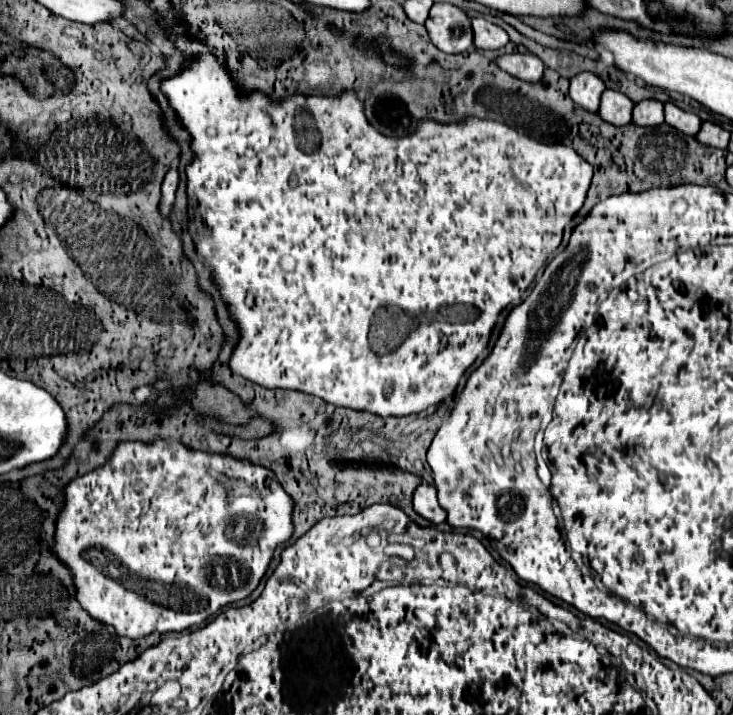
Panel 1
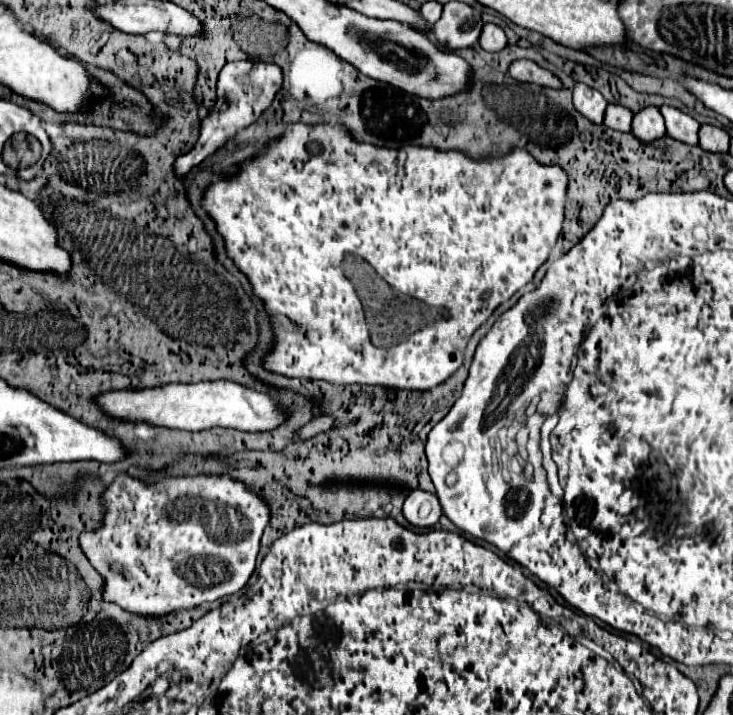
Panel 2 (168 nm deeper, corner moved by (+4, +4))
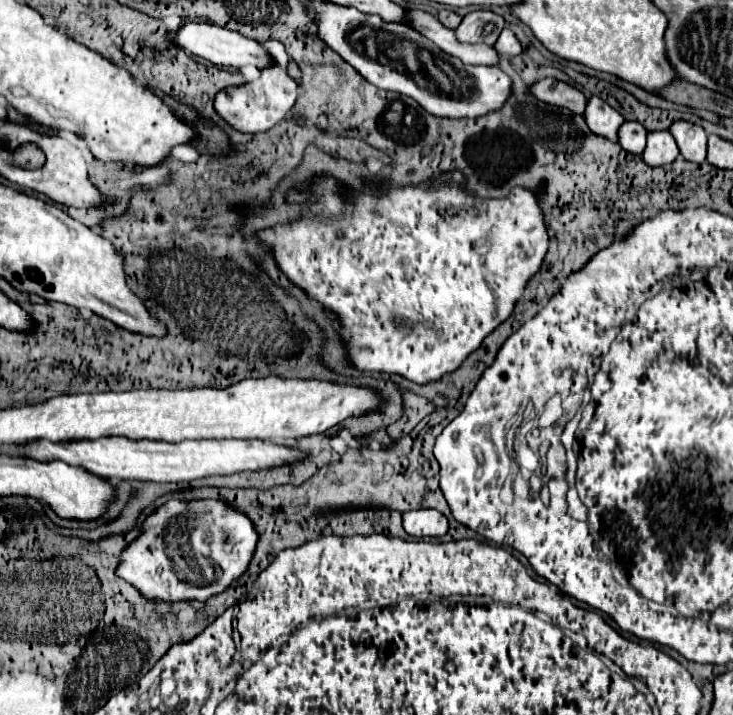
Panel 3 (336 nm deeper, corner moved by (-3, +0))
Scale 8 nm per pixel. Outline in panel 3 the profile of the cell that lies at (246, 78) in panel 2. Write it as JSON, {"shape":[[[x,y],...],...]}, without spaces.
{"shape":[[[273,39],[265,41],[263,47],[265,47],[269,59],[273,61],[273,65],[265,69],[271,77],[259,77],[251,83],[243,83],[243,85],[237,85],[237,87],[227,87],[227,89],[219,91],[215,95],[215,101],[213,101],[213,107],[215,107],[217,115],[229,127],[233,127],[235,131],[241,131],[241,133],[259,133],[259,131],[271,129],[281,119],[285,119],[285,115],[289,113],[289,109],[293,107],[293,103],[297,99],[297,83],[295,83],[293,77],[287,77],[289,57],[287,57],[285,47],[279,41],[273,41]]]}

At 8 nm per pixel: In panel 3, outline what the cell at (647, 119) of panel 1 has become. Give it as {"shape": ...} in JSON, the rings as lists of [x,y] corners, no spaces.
{"shape":[[[669,129],[647,133],[647,147],[643,151],[643,161],[647,165],[661,167],[665,163],[671,163],[677,157],[679,157],[679,149]]]}

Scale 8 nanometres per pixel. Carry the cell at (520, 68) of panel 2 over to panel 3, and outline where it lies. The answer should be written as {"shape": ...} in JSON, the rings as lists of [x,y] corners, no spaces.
{"shape":[[[541,79],[541,81],[533,83],[529,89],[537,99],[541,99],[545,103],[553,103],[557,107],[571,109],[575,113],[583,113],[585,103],[587,103],[585,95],[579,89],[575,89],[569,83],[557,81],[557,79]]]}

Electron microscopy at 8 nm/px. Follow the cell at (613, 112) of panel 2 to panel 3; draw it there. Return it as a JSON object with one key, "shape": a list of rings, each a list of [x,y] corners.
{"shape":[[[625,121],[619,127],[619,145],[625,151],[641,155],[641,151],[645,149],[645,135],[647,135],[647,129],[641,127],[641,123],[637,123],[637,121]]]}

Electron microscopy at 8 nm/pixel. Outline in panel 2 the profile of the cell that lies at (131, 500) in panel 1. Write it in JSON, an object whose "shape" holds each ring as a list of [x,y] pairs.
{"shape":[[[120,473],[104,491],[102,499],[106,505],[104,527],[96,533],[82,533],[80,547],[106,581],[104,599],[130,613],[148,617],[162,617],[176,609],[190,609],[240,591],[254,573],[262,531],[270,521],[268,505],[256,493],[250,493],[242,483],[226,475],[180,477],[144,485]]]}

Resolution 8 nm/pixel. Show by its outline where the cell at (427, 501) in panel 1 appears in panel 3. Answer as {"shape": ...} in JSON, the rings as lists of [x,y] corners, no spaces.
{"shape":[[[417,509],[403,515],[403,527],[413,537],[441,537],[447,533],[449,523],[437,509]]]}

